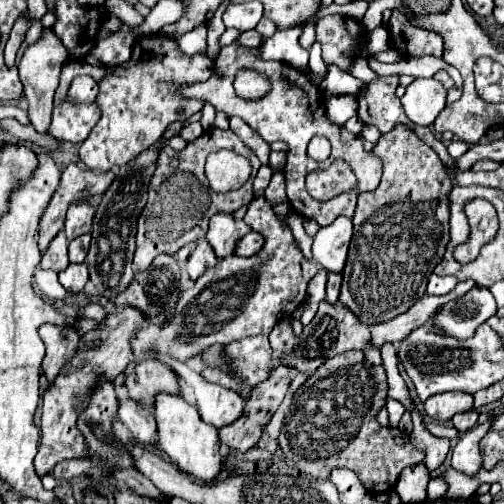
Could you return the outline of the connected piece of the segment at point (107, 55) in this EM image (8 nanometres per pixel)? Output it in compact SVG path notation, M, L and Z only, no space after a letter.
M122 23L119 31L101 41L95 43L91 55L95 55L103 65L117 67L125 61L129 61L132 55L134 45L133 33L131 27Z

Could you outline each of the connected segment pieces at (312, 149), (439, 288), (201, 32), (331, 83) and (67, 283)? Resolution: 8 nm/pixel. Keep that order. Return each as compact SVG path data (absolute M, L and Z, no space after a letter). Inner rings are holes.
M317 135L310 141L307 153L318 162L324 161L331 153L331 144L326 137Z
M431 275L429 277L429 285L427 285L427 293L429 295L447 295L449 289L453 289L457 285L455 277L441 277L441 275Z
M207 25L197 27L197 29L181 35L177 39L177 47L179 47L179 51L183 51L187 55L207 53Z
M329 65L327 69L329 69L329 73L321 81L321 85L319 85L319 89L321 89L323 95L327 95L327 97L331 97L331 95L353 95L353 97L365 95L367 83L361 83L351 73L341 71L335 65Z
M81 263L81 265L69 265L65 271L59 273L59 281L61 285L71 291L71 293L81 293L85 283L89 281L89 271L87 271L87 265Z

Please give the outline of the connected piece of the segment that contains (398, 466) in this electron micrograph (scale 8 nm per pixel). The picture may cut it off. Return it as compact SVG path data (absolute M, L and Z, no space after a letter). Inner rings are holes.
M349 351L327 359L313 371L305 387L319 387L319 395L307 399L301 407L293 407L279 435L287 461L303 473L313 479L327 479L333 467L347 467L357 473L367 491L379 495L395 487L403 467L425 459L425 453L411 445L408 435L377 423L375 415L387 397L387 379L381 367L367 363L363 351Z

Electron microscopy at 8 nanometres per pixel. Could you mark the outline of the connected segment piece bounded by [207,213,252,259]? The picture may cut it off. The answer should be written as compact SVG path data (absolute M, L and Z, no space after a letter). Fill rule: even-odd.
M213 215L207 241L211 243L213 251L219 259L225 259L229 255L235 255L237 241L252 231L243 221L235 221L231 215Z

